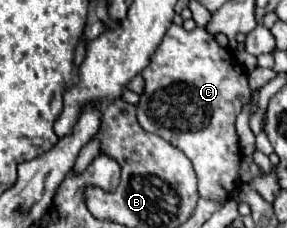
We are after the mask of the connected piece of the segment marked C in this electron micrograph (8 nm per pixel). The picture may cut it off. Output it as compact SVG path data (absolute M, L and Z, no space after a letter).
M172 24L168 34L154 50L150 64L142 70L146 90L138 102L138 122L178 150L194 164L198 176L198 194L202 198L226 200L238 182L240 146L234 122L242 106L250 100L248 74L236 62L230 50L220 48L216 40L200 26L186 32Z

